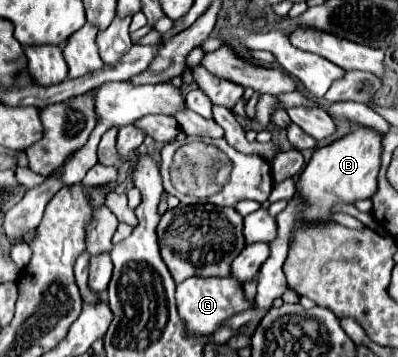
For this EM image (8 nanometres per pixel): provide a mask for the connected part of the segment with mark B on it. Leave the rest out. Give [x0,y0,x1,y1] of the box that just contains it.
[296,124,382,222]

